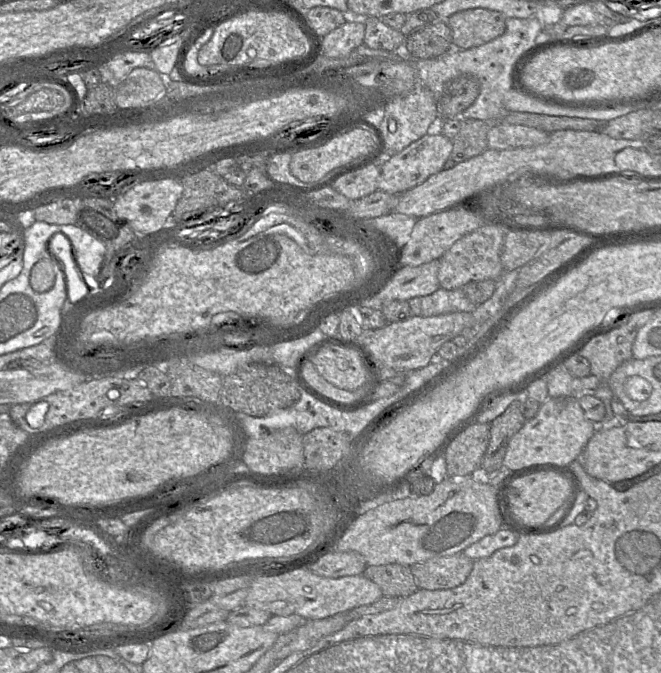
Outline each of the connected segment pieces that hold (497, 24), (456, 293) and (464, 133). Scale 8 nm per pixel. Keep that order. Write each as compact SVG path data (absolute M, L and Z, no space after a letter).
M486 8L458 11L447 22L452 32L452 44L465 50L492 41L502 35L506 28L506 16Z
M439 288L427 296L414 297L408 300L412 316L435 316L453 312L473 312L477 307L461 288L447 290Z
M475 119L462 120L457 136L452 140L450 155L455 164L482 154L488 147L489 122Z

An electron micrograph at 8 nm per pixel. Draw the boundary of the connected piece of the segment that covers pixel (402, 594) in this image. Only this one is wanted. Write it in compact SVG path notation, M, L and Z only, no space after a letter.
M367 565L362 574L379 585L384 596L405 598L419 589L406 565Z

